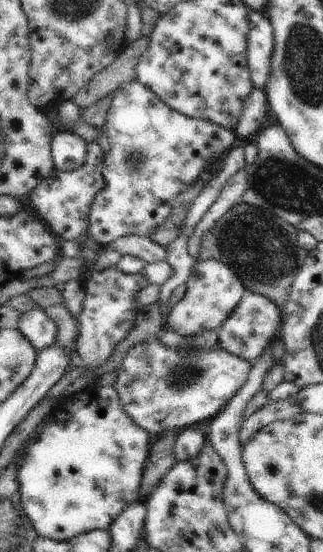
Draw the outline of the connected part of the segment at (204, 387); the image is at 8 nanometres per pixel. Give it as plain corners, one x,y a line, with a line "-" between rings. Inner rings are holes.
154,339
154,341
136,343
134,348
128,351
128,355
124,357
124,361
116,370
118,379
114,383
114,389
118,391
124,411
130,415
134,423
138,423
149,433
164,434
172,430
181,431
194,423
200,423
218,415
232,397
242,389
252,366
251,362
232,355
220,347
214,351
204,351
204,349
188,351
187,348
166,349
160,340

